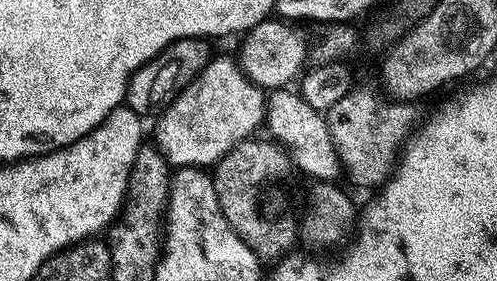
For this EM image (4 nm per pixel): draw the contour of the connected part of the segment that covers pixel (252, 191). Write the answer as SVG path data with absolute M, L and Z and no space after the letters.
M271 139L255 140L241 141L231 152L219 158L213 169L213 187L217 191L217 203L221 203L221 211L235 234L259 258L279 259L297 241L297 221L291 218L286 185L293 166L282 145Z

